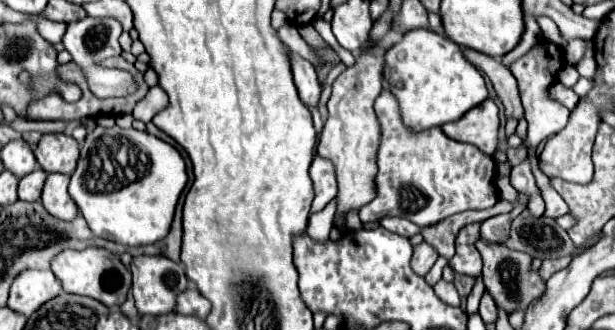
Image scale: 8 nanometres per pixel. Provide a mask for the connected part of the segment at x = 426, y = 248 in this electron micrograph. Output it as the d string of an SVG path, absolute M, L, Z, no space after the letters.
M423 241L414 247L413 257L411 257L411 269L413 269L419 277L425 277L425 275L429 273L429 269L433 267L435 261L437 261L435 249Z

